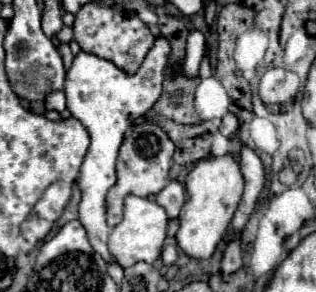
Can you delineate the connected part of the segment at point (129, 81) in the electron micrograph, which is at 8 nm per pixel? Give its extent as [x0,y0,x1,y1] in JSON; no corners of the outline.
[64,37,170,263]

